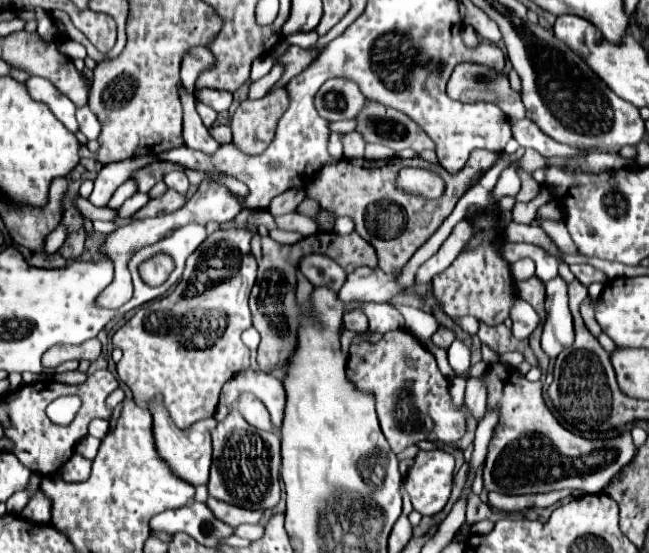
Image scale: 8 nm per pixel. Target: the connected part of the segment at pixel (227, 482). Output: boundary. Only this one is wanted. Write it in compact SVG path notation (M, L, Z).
M237 409L211 429L213 465L209 477L209 495L245 509L273 509L279 501L279 435L251 427Z

